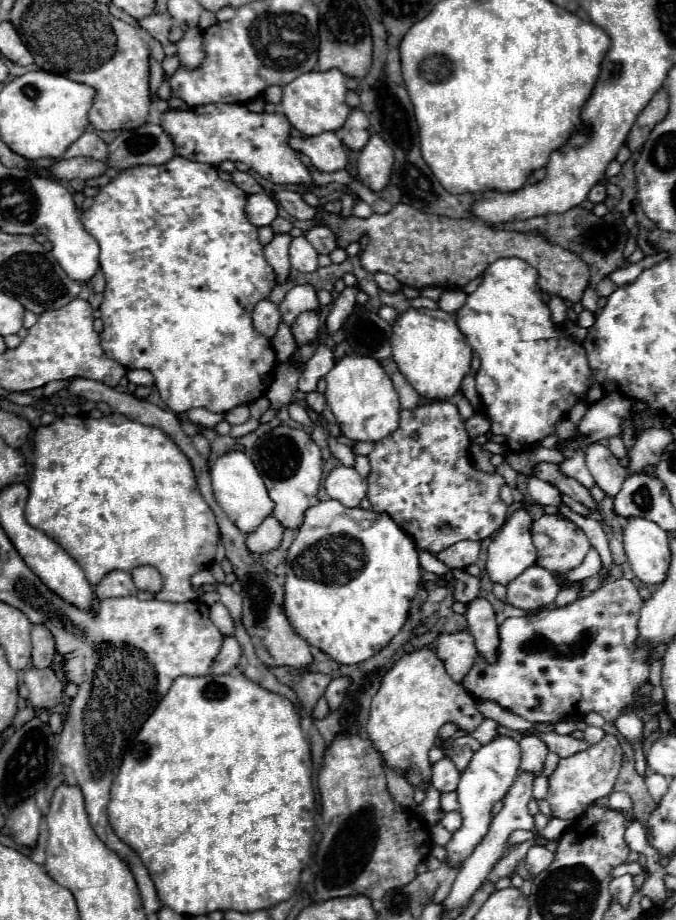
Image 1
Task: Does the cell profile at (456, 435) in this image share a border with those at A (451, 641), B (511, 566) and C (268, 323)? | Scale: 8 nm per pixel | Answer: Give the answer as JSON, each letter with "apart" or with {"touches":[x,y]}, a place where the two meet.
{"A":"apart","B":{"touches":[500,527]},"C":"apart"}

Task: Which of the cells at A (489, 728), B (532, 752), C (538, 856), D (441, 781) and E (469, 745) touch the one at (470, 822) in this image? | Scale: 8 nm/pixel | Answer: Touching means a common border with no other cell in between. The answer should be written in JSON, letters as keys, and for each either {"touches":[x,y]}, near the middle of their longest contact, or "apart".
{"A":{"touches":[490,741]},"B":{"touches":[520,755]},"C":"apart","D":{"touches":[458,782]},"E":{"touches":[470,760]}}

